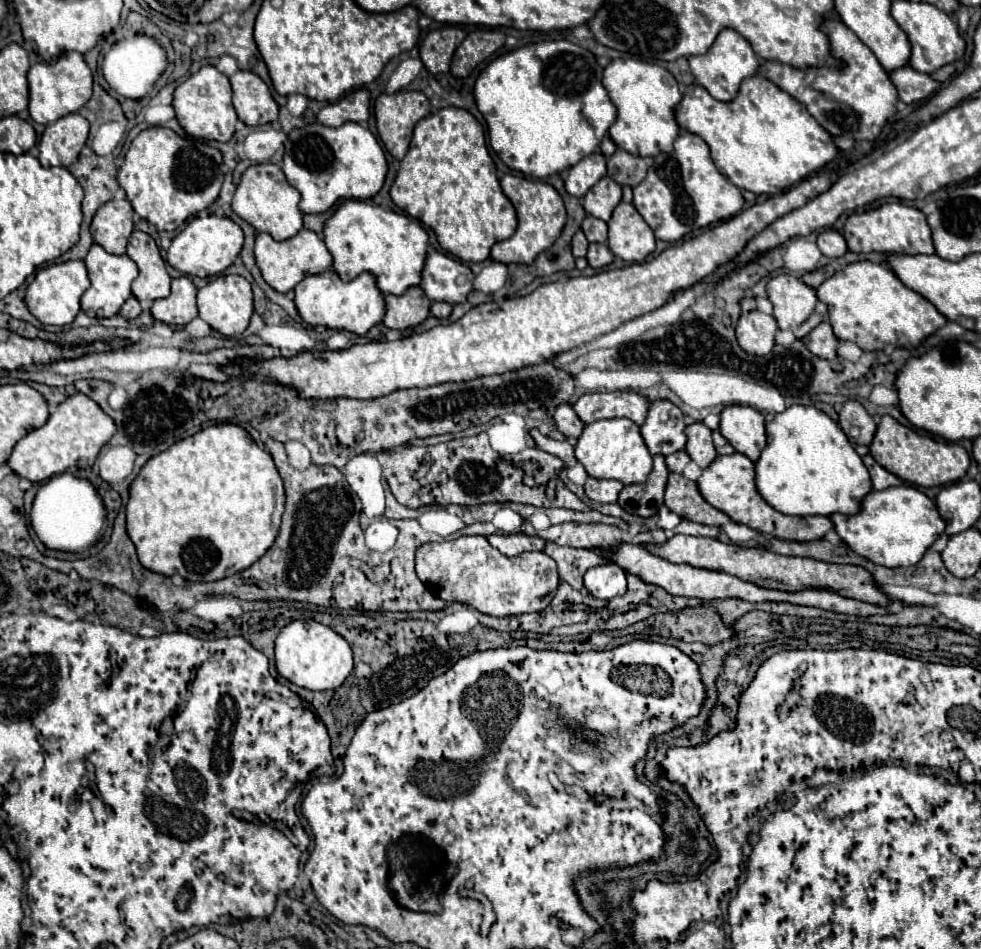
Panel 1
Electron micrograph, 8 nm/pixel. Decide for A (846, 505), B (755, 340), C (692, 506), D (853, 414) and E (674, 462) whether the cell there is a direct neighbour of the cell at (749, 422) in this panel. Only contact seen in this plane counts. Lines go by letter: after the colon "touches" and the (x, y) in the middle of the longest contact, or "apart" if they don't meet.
A: touches (765, 440)
B: apart
C: apart
D: apart
E: apart

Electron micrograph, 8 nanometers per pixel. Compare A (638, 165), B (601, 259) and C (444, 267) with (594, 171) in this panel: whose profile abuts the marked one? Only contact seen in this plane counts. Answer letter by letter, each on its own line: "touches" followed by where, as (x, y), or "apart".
A: touches (605, 166)
B: apart
C: apart

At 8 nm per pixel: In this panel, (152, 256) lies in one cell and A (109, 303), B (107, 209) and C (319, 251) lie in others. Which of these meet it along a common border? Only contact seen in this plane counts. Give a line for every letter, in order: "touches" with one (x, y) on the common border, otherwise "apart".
A: touches (138, 271)
B: touches (127, 241)
C: apart

